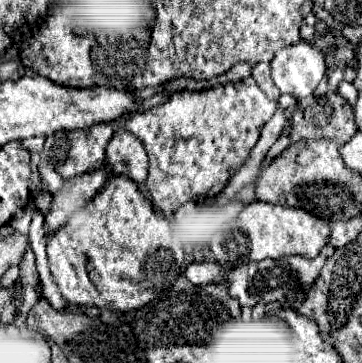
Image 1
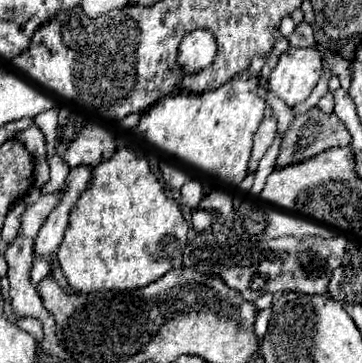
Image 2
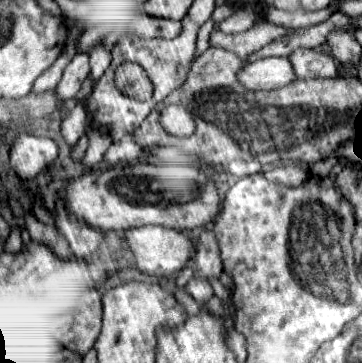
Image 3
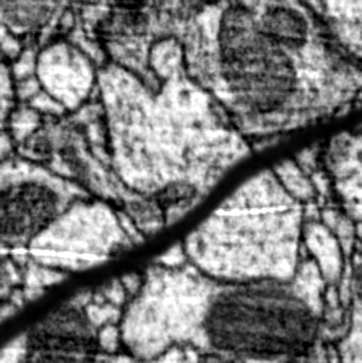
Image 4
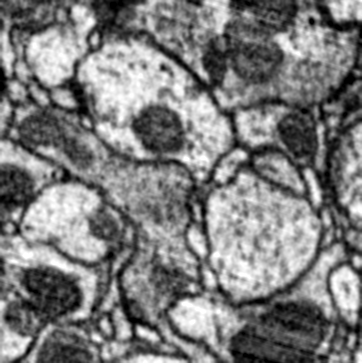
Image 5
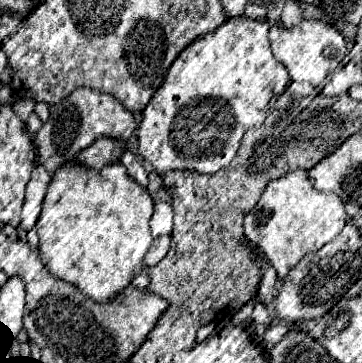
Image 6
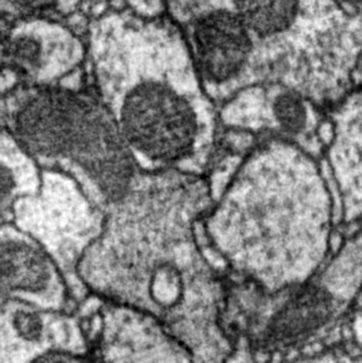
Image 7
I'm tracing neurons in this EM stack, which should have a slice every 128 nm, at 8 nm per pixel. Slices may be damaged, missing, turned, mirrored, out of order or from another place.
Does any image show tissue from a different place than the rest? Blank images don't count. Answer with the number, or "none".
3

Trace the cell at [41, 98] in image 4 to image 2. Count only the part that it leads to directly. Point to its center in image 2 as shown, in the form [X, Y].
[344, 108]

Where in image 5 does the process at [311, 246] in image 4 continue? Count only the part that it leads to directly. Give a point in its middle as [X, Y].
[346, 285]

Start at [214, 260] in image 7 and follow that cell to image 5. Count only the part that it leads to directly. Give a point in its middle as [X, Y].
[197, 239]

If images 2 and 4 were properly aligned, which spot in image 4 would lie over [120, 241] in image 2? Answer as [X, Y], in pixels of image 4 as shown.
[239, 237]

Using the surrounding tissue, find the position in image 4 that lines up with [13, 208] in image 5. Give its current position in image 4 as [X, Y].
[21, 222]

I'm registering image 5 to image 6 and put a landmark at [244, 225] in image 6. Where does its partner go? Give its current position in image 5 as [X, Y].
[117, 225]

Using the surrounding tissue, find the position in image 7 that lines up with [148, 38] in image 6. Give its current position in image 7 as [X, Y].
[213, 38]

